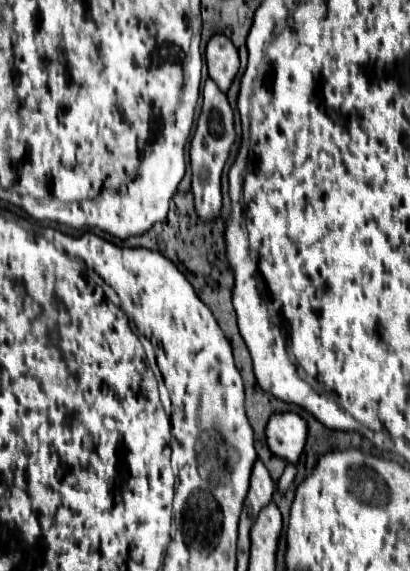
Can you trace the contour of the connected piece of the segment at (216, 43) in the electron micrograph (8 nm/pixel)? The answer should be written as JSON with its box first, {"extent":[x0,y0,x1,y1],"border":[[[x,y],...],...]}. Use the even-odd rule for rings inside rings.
{"extent":[204,34,240,92],"border":[[[216,34],[210,38],[204,56],[206,56],[206,66],[208,66],[208,76],[218,84],[222,92],[228,92],[240,68],[238,50],[234,48],[234,44],[226,36]]]}

